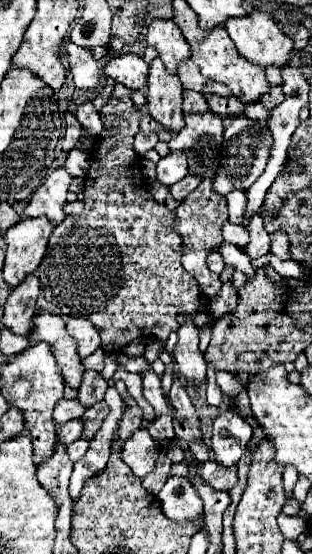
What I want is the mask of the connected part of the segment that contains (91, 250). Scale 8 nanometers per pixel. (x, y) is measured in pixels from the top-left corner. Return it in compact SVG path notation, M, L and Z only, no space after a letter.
M116 84L114 86L114 92L110 96L110 102L102 108L100 112L102 116L102 124L104 124L104 130L100 132L98 136L98 144L94 146L94 150L90 152L90 168L88 168L88 174L86 174L86 182L84 182L84 212L78 214L78 216L66 216L66 220L54 228L54 234L50 236L50 246L46 250L46 258L40 262L38 270L36 270L36 276L40 278L40 284L42 284L42 290L44 290L44 298L54 306L54 310L58 314L64 314L64 316L78 316L78 318L86 318L90 320L100 338L102 338L102 348L104 352L114 358L118 362L118 354L120 350L130 344L132 340L138 340L138 338L158 338L158 340L168 340L168 334L170 332L176 332L178 330L178 314L194 314L198 310L198 304L196 304L196 296L200 296L200 292L196 294L196 280L182 268L180 264L180 258L182 258L182 236L176 232L176 216L172 210L168 210L164 204L158 204L154 200L154 196L150 194L144 178L142 178L142 158L134 152L132 144L134 144L134 136L138 134L140 130L140 120L142 120L142 108L136 108L134 102L130 100L130 90L126 90L126 86L122 84Z

